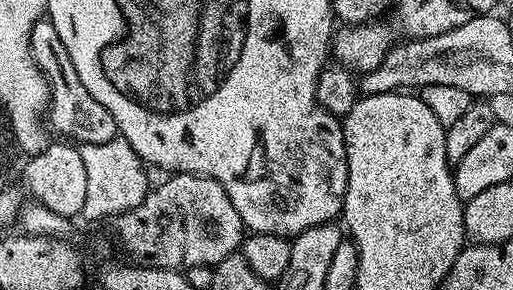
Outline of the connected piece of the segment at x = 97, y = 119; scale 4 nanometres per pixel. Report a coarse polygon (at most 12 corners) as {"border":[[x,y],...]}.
{"border":[[33,27],[49,121],[72,142],[109,143],[113,115],[85,91],[57,27]]}

